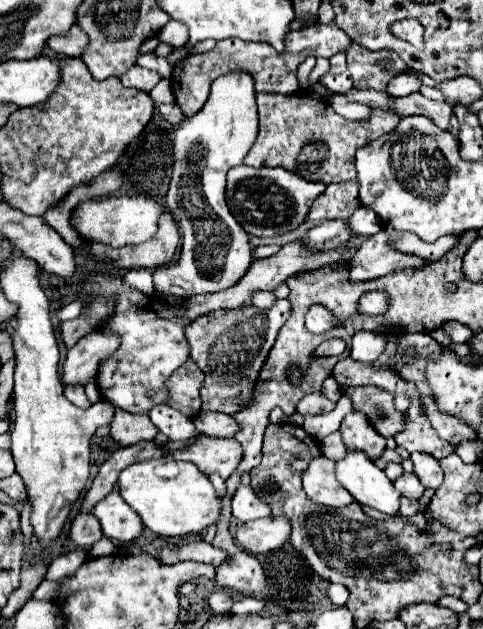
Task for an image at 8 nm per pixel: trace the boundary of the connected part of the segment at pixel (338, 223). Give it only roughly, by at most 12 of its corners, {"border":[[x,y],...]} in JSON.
{"border":[[327,220],[301,240],[311,250],[335,248],[351,238],[345,220]]}

